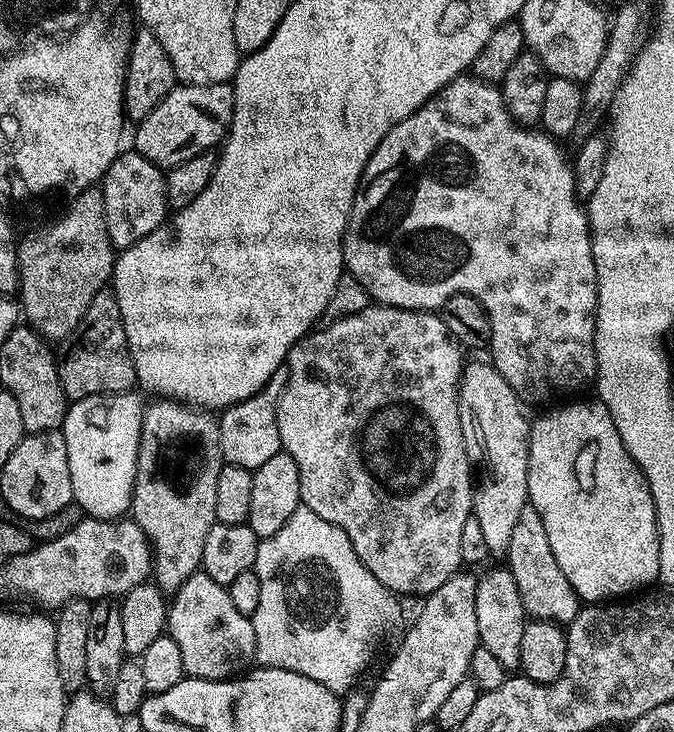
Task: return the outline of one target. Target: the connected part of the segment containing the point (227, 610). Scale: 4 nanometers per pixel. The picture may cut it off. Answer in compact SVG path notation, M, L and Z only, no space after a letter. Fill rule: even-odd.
M203 570L192 575L188 583L175 593L168 609L166 632L174 638L174 642L178 642L178 650L182 650L185 673L198 680L239 677L256 658L251 619L238 614L227 587L214 582L214 578L207 576Z

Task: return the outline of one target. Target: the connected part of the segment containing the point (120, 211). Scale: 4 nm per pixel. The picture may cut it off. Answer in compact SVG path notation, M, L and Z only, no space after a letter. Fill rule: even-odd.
M135 150L121 151L120 156L114 158L110 170L106 170L102 181L104 209L106 210L106 230L110 234L113 249L123 250L134 246L134 242L146 238L146 234L158 230L158 226L164 223L170 212L168 195L165 194L164 190L165 179L165 173L159 166L146 158L142 158L142 154L138 154Z

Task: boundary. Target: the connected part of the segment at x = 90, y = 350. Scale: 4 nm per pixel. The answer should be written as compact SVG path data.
M105 290L94 294L94 302L90 302L82 322L78 322L66 339L59 341L56 365L58 378L69 401L87 396L132 392L137 387L136 362L128 348L124 319L115 291Z

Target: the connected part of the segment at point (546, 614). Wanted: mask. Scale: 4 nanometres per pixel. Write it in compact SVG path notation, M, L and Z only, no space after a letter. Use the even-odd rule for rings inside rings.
M531 506L522 510L522 515L514 525L506 568L511 572L514 582L518 582L522 606L532 620L547 620L559 626L571 625L582 607L582 601L570 586L570 582L566 582L566 574L562 574L562 569L558 566L554 550L550 550L550 538L546 538L542 518L538 518L538 510Z

